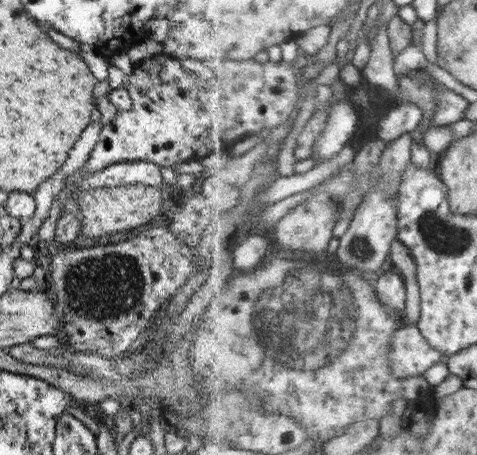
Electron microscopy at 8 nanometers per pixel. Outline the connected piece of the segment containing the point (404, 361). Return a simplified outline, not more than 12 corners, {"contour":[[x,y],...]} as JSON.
{"contour":[[419,326],[393,336],[389,357],[395,375],[423,375],[448,356]]}

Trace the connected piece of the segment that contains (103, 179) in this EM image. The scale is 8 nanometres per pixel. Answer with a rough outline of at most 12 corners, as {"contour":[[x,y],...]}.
{"contour":[[151,161],[117,162],[83,179],[88,188],[161,185]]}

